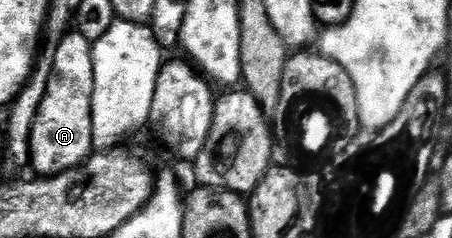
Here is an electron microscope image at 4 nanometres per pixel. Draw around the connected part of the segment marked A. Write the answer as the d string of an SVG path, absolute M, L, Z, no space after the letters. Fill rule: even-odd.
M76 30L62 37L53 49L50 87L30 131L30 164L39 177L51 177L76 168L92 152L93 50L92 42Z

